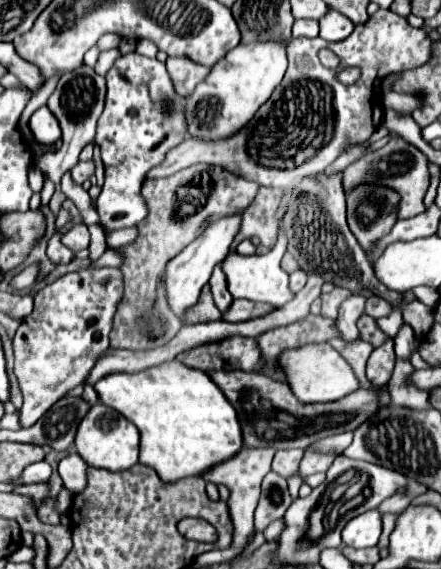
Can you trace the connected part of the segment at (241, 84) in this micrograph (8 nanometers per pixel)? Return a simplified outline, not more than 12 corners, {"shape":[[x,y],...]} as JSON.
{"shape":[[287,43],[237,45],[187,97],[189,135],[251,121],[287,71]]}

